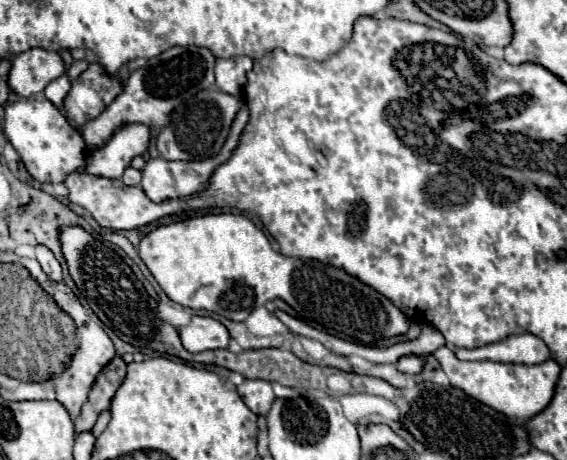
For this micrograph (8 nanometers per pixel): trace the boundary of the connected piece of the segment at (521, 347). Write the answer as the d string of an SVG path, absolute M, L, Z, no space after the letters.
M518 333L502 339L500 343L484 345L478 349L462 349L452 347L454 355L458 359L466 361L500 361L500 363L524 363L524 365L536 365L544 363L550 357L550 349L546 343L532 335L532 333Z

